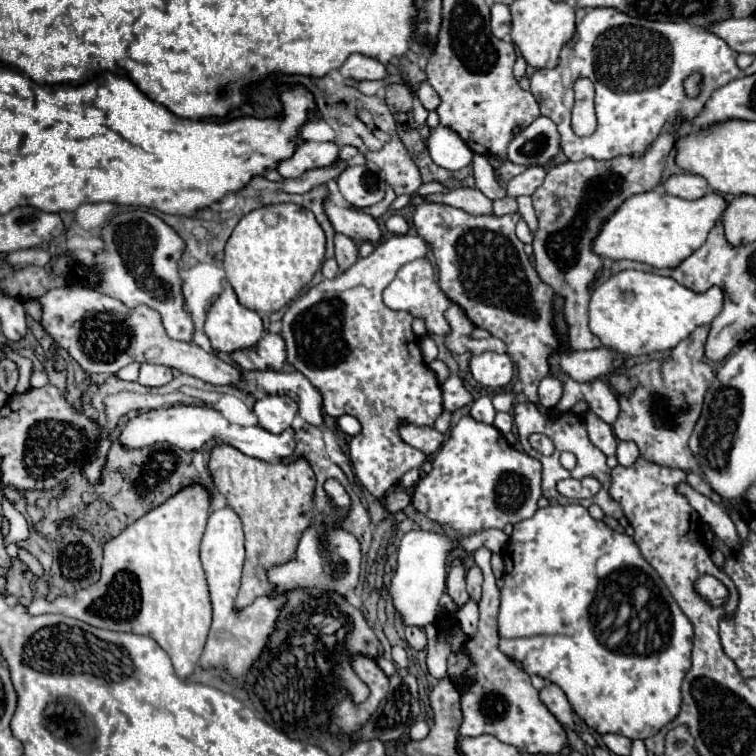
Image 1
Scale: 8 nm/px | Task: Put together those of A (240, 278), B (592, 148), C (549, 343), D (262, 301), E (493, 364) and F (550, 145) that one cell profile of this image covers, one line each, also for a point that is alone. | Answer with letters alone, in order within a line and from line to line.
A D
B
C
E
F

